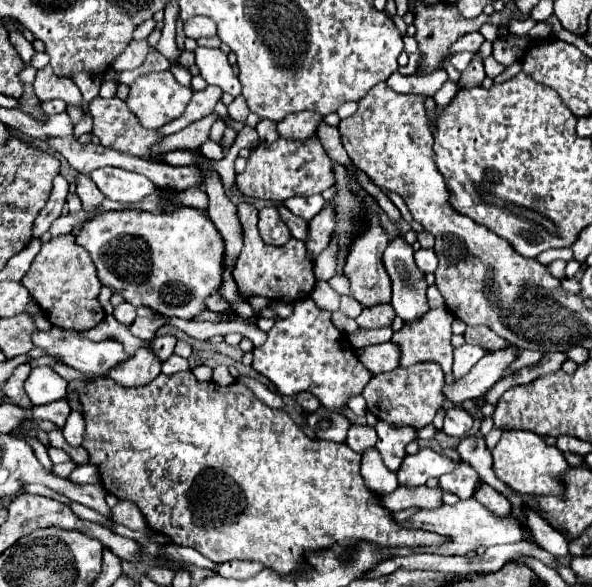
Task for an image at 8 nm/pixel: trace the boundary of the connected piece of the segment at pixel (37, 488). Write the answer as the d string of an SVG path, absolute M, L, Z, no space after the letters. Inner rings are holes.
M28 484L23 487L23 491L30 494L46 495L46 497L52 497L52 499L58 499L58 501L66 503L64 495L60 495L60 493L56 493L56 491L50 491L48 487L42 487L42 485L39 484Z

